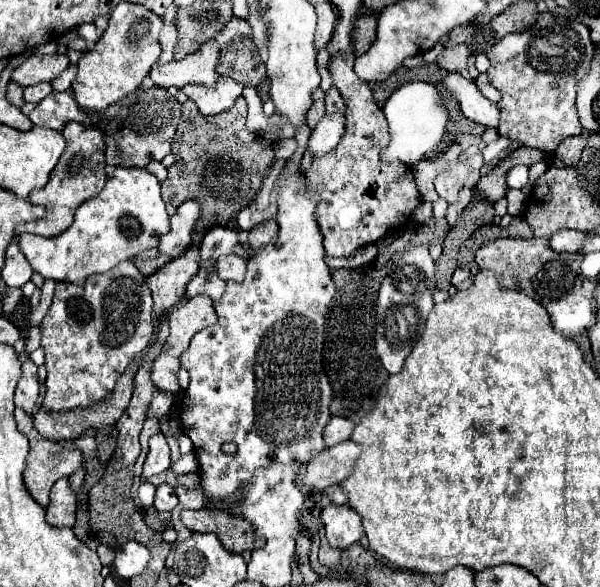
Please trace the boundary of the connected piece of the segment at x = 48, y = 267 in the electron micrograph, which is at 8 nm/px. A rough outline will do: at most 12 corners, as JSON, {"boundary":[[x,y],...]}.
{"boundary":[[115,167],[57,237],[17,239],[33,271],[83,285],[159,245],[161,185]]}

